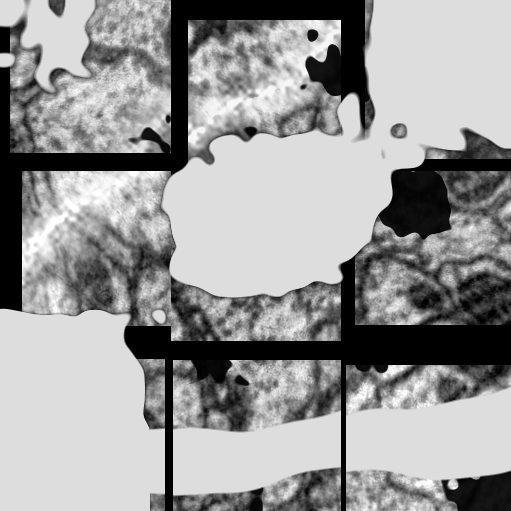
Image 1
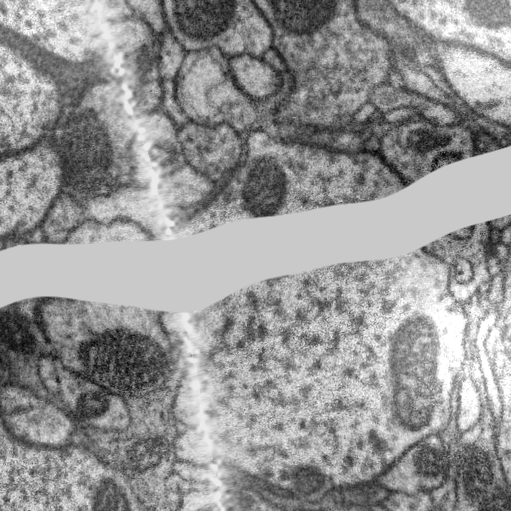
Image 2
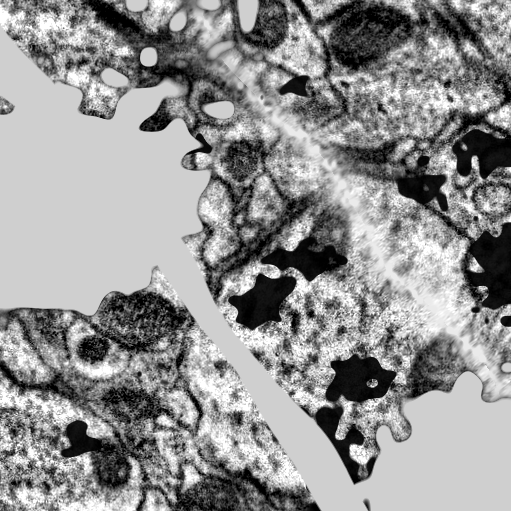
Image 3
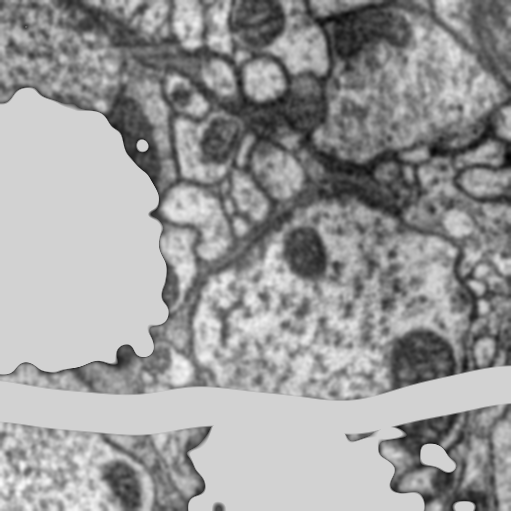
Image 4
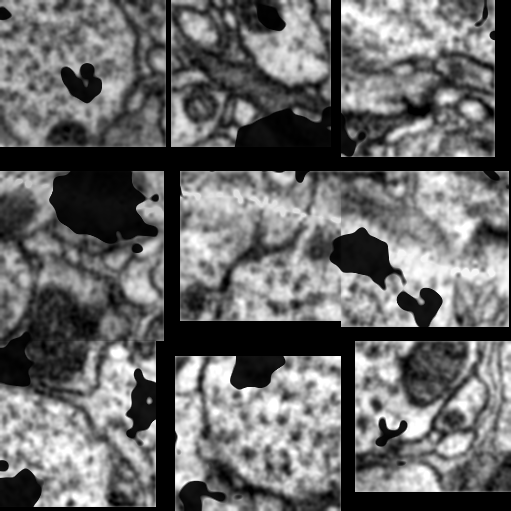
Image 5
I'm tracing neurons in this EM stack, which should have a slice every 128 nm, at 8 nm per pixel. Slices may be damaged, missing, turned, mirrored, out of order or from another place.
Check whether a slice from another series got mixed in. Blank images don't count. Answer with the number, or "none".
1

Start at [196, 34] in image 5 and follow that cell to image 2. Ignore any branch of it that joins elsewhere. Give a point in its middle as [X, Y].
[259, 80]

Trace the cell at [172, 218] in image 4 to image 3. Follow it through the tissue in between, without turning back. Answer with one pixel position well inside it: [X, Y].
[208, 202]

